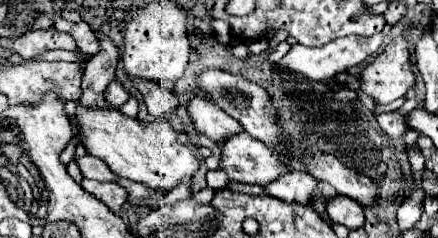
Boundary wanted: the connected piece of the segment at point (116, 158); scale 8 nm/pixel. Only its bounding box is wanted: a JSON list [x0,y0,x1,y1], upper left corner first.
[74,100,200,192]

